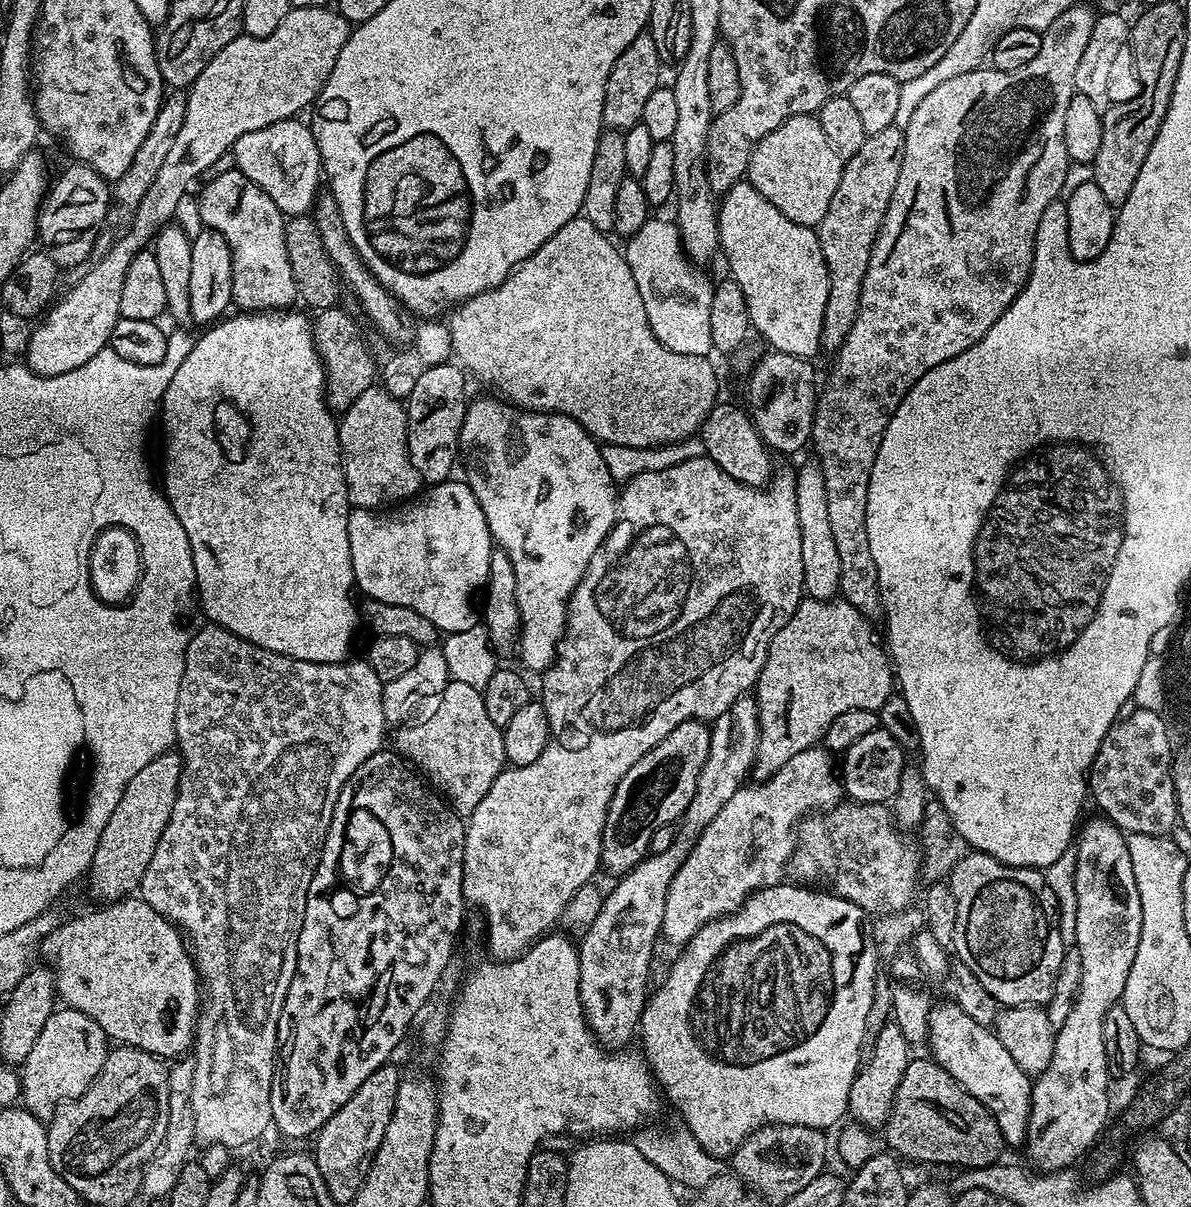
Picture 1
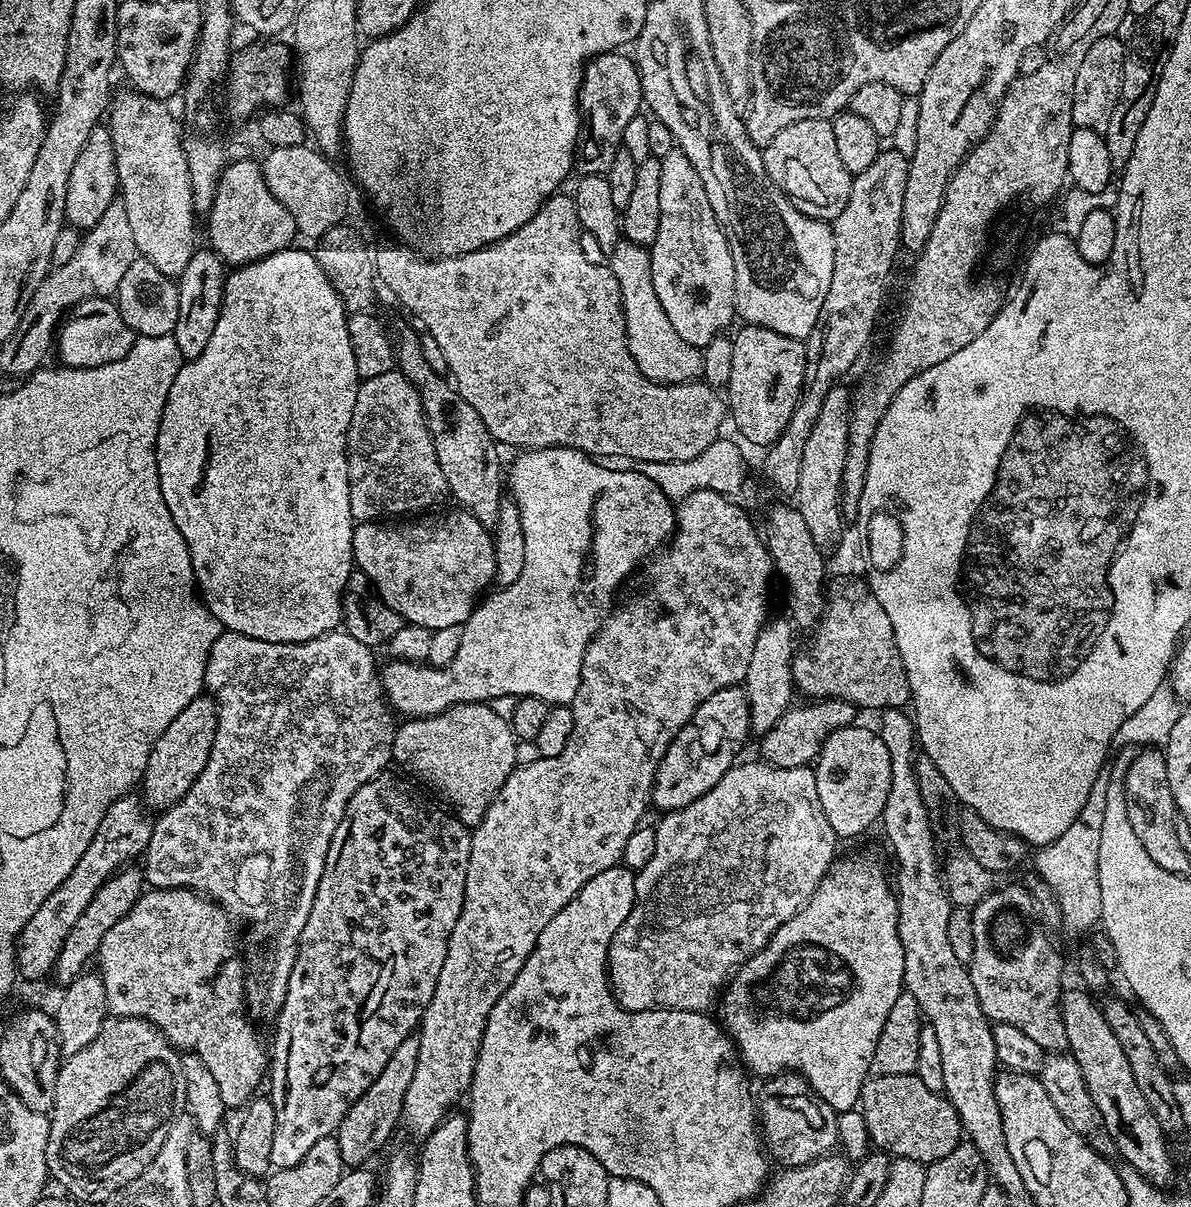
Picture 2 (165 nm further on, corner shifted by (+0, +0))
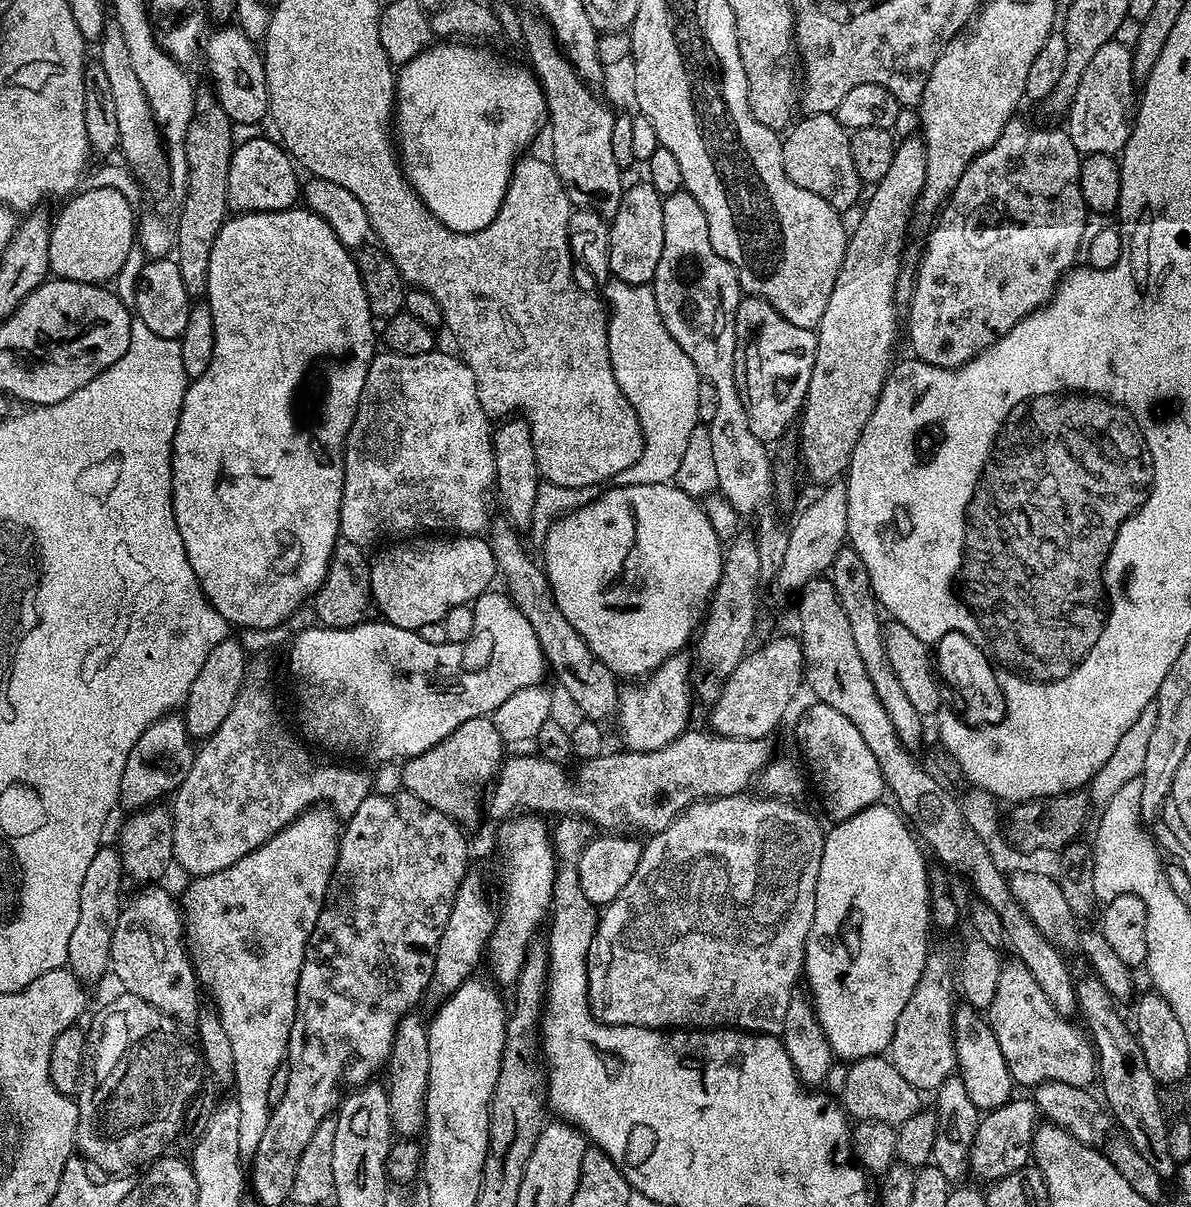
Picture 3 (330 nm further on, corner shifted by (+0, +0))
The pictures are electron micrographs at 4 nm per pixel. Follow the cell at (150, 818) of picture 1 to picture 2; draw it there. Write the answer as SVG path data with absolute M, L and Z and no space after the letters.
M201 694L180 711L178 718L170 722L170 726L152 744L150 758L146 762L146 770L142 777L142 799L153 813L159 814L172 808L194 786L198 774L206 770L206 762L210 758L210 750L214 746L214 734L218 726L216 717L216 701L211 695Z

